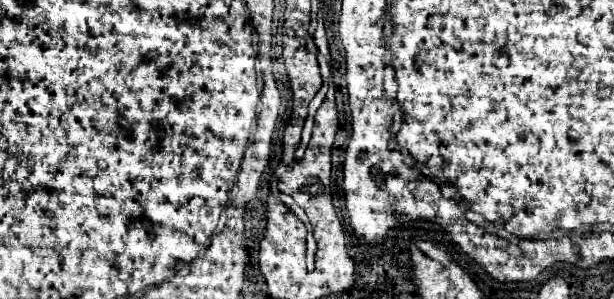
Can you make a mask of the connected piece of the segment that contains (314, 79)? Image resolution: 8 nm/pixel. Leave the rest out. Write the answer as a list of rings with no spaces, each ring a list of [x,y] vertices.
[[[302,41],[300,49],[283,49],[282,61],[293,93],[293,117],[288,126],[298,125],[298,128],[302,128],[308,114],[308,105],[322,85],[317,56],[310,53]]]

